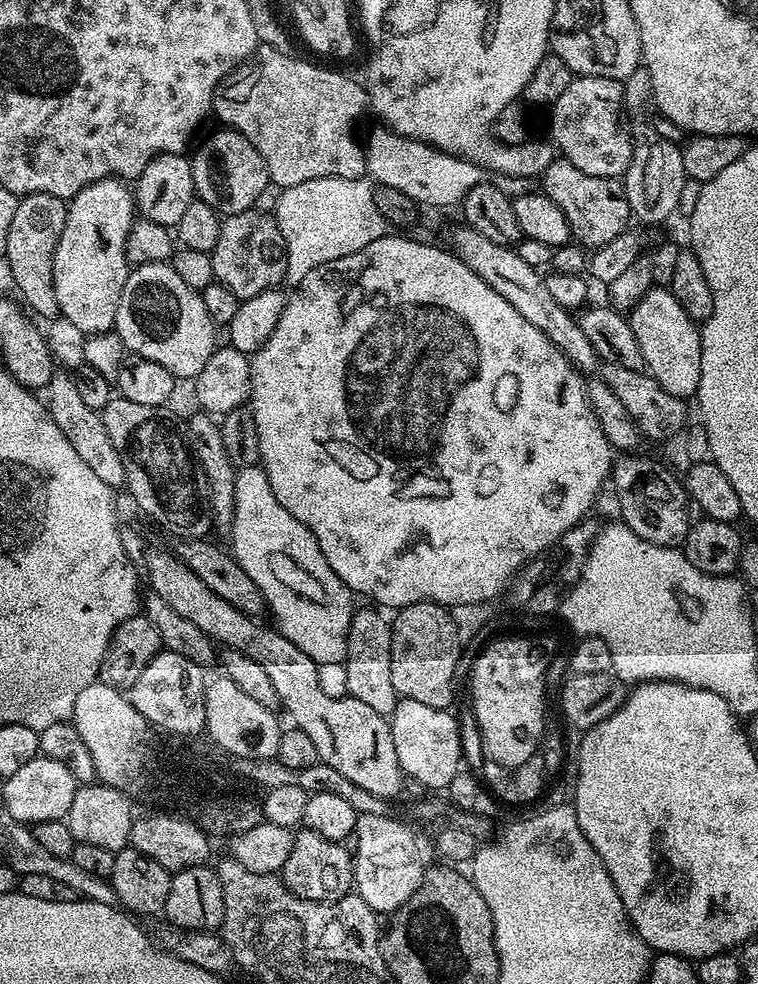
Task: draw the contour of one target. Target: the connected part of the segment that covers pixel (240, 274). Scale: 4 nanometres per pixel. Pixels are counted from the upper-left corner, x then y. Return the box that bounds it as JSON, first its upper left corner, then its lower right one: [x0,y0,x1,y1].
[210,210,287,301]

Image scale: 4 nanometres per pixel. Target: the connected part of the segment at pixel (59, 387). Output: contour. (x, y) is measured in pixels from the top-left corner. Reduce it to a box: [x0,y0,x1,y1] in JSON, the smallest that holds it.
[46,371,124,489]

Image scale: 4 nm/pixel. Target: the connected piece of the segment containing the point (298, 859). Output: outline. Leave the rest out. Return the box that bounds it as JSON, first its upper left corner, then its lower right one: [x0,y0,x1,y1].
[282,827,354,902]

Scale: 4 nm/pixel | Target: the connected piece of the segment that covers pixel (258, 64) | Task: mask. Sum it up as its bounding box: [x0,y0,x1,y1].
[212,46,368,190]

